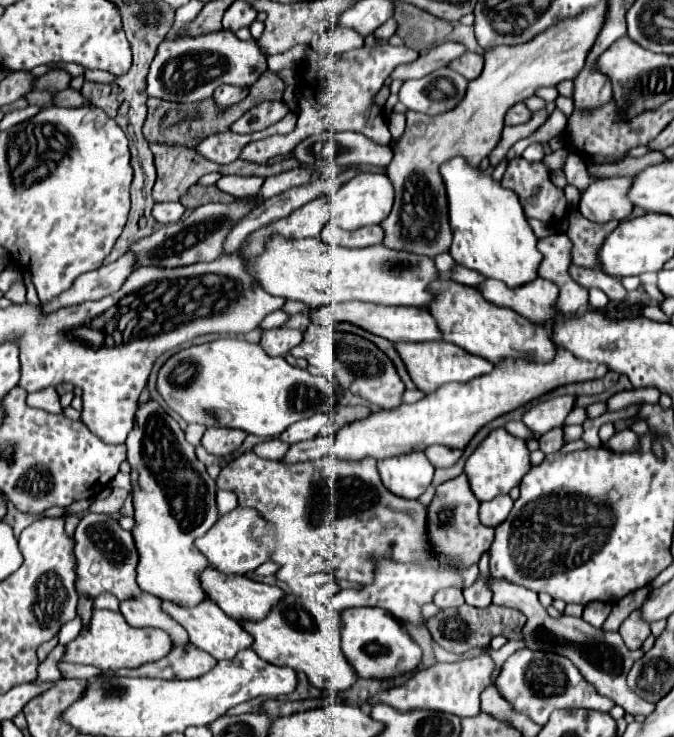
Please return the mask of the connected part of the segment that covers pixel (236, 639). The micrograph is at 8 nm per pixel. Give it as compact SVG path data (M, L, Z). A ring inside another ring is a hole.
M205 600L203 604L199 604L195 608L181 608L177 604L163 602L163 610L169 612L189 632L189 640L193 646L209 652L215 660L231 660L237 652L251 648L251 644L253 644L253 638L249 636L249 632L245 632L239 622L231 620L225 612L221 612L219 606L211 600Z

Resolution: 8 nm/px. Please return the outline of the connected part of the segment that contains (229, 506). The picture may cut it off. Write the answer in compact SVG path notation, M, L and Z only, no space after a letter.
M217 490L217 508L219 514L227 514L237 506L237 496L227 490Z

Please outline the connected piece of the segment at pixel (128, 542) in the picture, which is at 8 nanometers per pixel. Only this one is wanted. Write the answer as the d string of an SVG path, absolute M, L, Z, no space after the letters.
M87 512L77 530L75 530L75 556L77 556L77 594L89 594L91 598L109 592L117 596L117 600L131 600L131 596L139 596L141 588L137 586L135 572L139 564L139 552L135 548L133 534L123 530L121 524L111 518L111 514L95 514Z

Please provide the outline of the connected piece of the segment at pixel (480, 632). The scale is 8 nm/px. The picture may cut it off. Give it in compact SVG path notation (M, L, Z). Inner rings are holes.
M463 604L457 608L443 608L437 612L437 616L431 616L427 620L427 628L429 628L433 640L447 652L453 652L459 656L473 648L489 646L491 638L497 634L503 634L507 640L515 640L515 638L519 638L523 624L525 624L525 616L519 610L503 608L503 606L495 606L495 604L491 604L487 608L475 608L469 604Z

